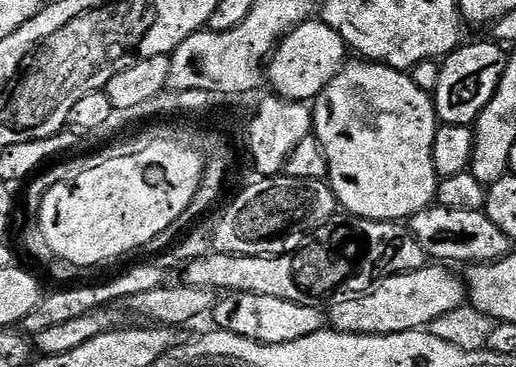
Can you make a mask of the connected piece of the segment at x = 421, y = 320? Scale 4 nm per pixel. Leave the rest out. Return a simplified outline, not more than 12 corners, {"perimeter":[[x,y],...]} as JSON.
{"perimeter":[[443,264],[394,274],[329,306],[340,334],[430,327],[464,305]]}

